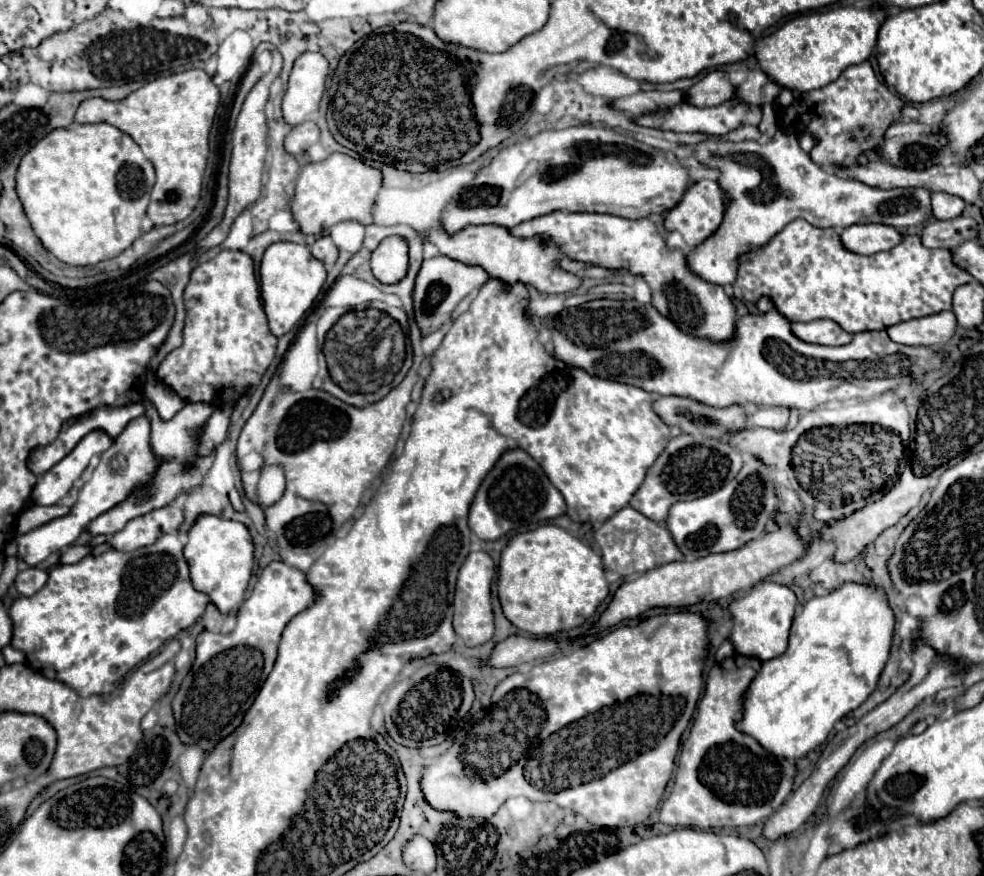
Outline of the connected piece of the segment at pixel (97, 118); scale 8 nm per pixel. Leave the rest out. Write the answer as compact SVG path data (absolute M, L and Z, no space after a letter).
M189 69L179 75L169 75L169 77L159 77L155 81L149 81L141 89L133 91L129 97L117 103L111 103L105 99L87 99L79 105L75 113L75 121L81 125L109 123L121 129L123 133L127 133L141 147L141 151L153 163L155 173L157 173L157 181L151 191L151 203L147 207L147 217L155 225L173 225L177 221L183 221L199 201L201 177L205 173L209 154L209 131L213 125L217 105L219 105L219 89L209 79L209 75L201 69Z

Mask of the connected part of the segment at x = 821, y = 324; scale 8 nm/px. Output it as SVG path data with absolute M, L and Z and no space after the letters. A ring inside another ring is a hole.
M829 319L809 321L809 323L793 323L793 333L799 333L799 339L813 345L847 345L851 343L853 335L843 331L837 323Z

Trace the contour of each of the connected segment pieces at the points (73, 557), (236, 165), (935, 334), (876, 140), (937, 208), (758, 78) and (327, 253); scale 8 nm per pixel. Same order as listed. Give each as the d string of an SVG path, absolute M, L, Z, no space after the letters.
M73 545L73 547L69 547L67 551L65 551L65 555L61 557L61 563L77 563L77 561L81 561L85 555L89 555L91 553L91 545Z
M279 55L277 59L273 59L271 71L265 77L261 77L257 81L257 85L251 89L251 93L247 95L247 99L243 103L243 109L237 117L237 125L235 125L235 131L233 131L233 157L231 157L231 167L229 167L229 203L227 203L227 209L225 209L223 221L199 243L199 247L203 251L221 245L227 239L227 231L231 229L231 223L235 221L235 217L241 215L261 195L261 187L263 187L261 177L263 177L265 153L267 153L267 123L265 123L265 111L263 109L265 109L265 103L267 103L267 97L269 97L269 87L277 79L277 75L281 71L281 65L283 65L283 59Z
M941 311L935 315L909 319L887 327L889 337L901 345L931 347L947 343L957 329L957 319L953 311Z
M863 61L859 65L847 67L835 83L829 83L821 89L813 89L809 93L801 93L801 103L797 97L793 107L787 107L783 111L779 127L783 127L785 123L785 129L791 129L793 109L803 111L807 123L803 131L815 137L815 147L809 153L811 159L823 169L835 169L847 167L847 163L857 163L857 157L869 149L883 147L883 135L887 127L895 121L895 117L901 115L903 107L903 99L875 77L875 71L869 61Z
M933 193L933 215L937 219L955 219L963 213L965 203L963 199L947 193Z
M757 67L749 71L747 81L737 87L737 99L749 105L765 105L765 103L773 103L773 99L779 95L781 89L783 89L781 85L777 85L773 79L767 77L765 71Z
M325 235L325 237L319 237L311 247L309 247L311 255L315 259L319 259L321 263L325 265L333 265L337 261L337 247L333 245L333 241Z

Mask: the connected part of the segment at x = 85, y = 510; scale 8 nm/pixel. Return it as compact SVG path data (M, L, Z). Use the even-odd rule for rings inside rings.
M139 417L135 421L131 421L125 431L113 439L113 445L101 455L101 463L97 465L97 469L93 471L91 479L83 485L77 503L73 505L71 513L59 519L49 521L47 525L41 525L25 535L17 537L17 545L19 545L19 559L23 559L27 565L37 565L41 561L45 561L51 553L61 551L67 545L73 545L73 541L79 537L79 533L101 513L109 511L111 507L115 507L117 503L121 503L135 487L139 487L141 483L147 483L153 475L153 471L157 469L157 459L153 457L151 449L149 449L149 419L147 417Z

